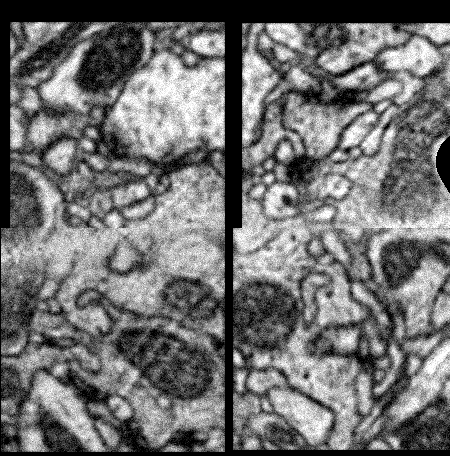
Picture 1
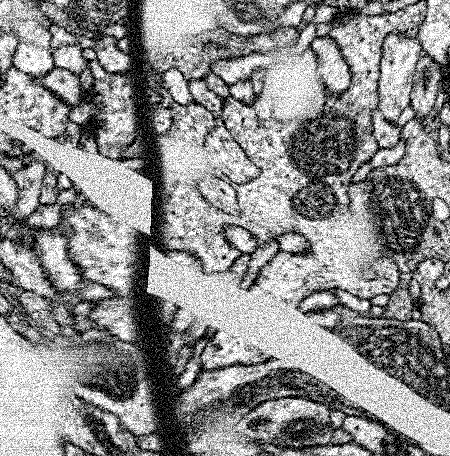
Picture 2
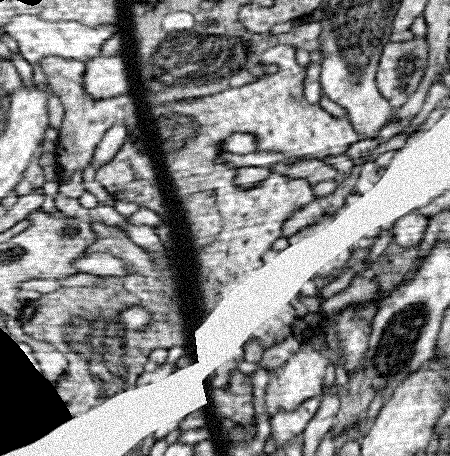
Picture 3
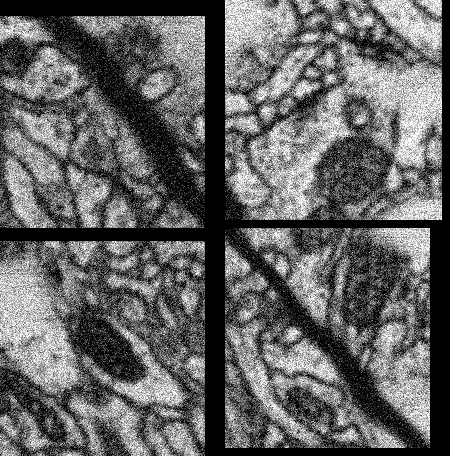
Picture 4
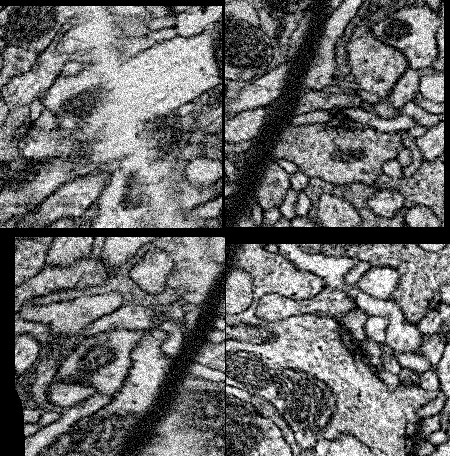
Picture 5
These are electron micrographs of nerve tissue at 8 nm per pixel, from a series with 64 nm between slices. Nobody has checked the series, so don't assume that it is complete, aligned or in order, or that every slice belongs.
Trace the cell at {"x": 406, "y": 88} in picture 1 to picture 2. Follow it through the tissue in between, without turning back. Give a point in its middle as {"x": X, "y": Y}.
{"x": 59, "y": 37}

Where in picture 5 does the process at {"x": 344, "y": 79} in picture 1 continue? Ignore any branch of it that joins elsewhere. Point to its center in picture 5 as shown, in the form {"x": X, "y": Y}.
{"x": 408, "y": 89}

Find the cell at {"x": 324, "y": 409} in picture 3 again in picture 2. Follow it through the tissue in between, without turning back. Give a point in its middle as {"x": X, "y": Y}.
{"x": 28, "y": 274}

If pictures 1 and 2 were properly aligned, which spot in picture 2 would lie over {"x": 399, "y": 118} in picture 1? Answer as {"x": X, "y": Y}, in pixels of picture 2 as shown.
{"x": 95, "y": 31}

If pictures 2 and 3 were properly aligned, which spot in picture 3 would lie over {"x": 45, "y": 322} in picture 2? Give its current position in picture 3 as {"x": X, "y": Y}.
{"x": 356, "y": 410}

